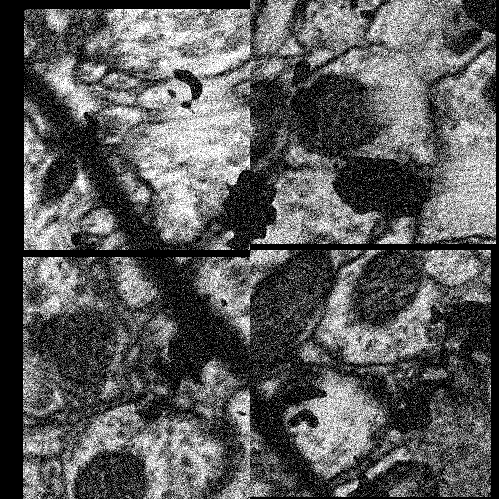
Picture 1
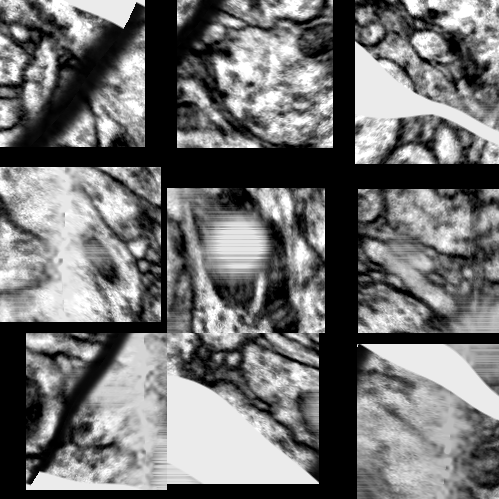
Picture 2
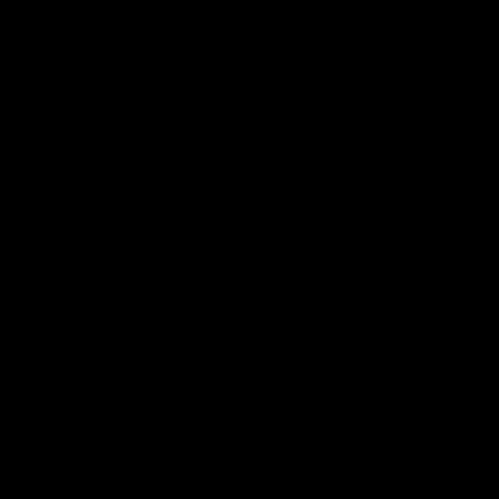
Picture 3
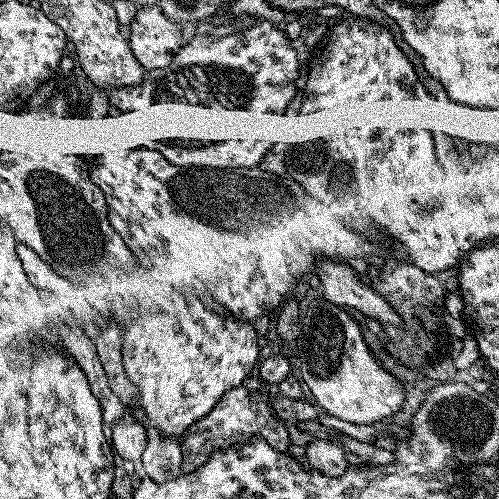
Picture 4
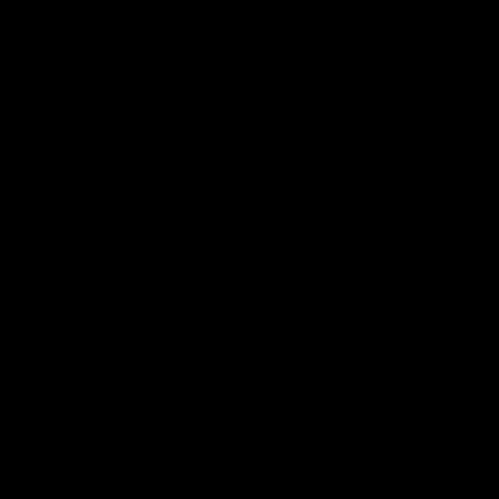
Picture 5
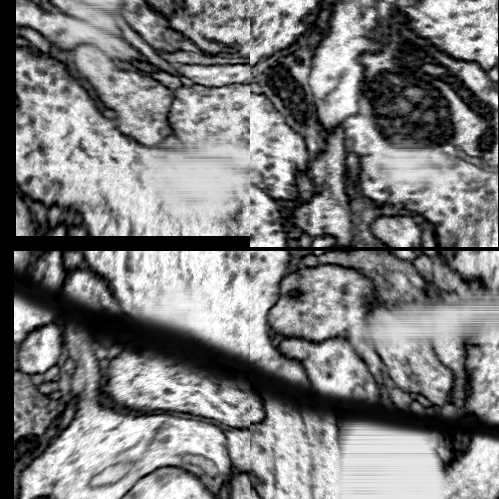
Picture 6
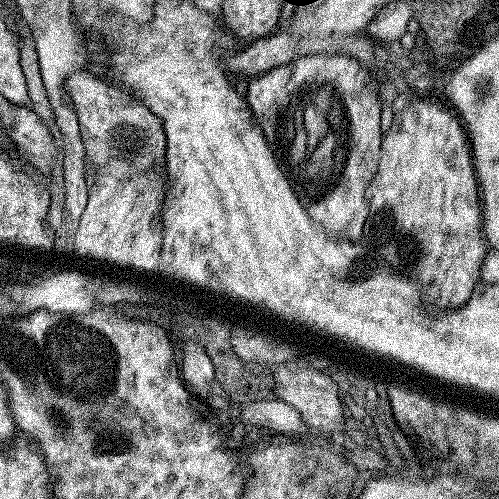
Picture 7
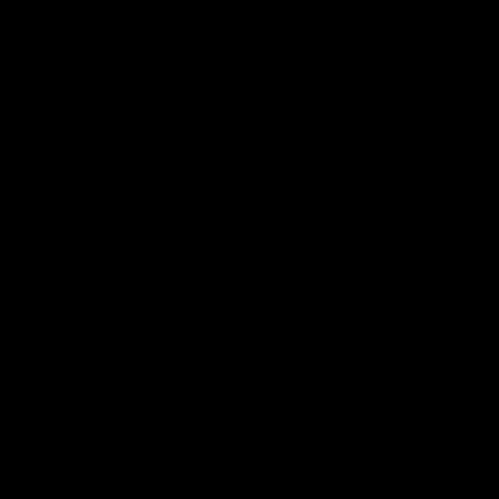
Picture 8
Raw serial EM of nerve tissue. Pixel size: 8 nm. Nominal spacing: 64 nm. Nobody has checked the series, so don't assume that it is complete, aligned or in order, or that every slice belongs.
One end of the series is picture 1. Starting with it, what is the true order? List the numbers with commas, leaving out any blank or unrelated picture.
1, 4, 2, 7, 6

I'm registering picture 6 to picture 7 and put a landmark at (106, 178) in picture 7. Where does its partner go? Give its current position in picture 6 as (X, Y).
(194, 102)

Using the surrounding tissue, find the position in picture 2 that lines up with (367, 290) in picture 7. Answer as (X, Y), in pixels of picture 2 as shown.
(1, 174)

